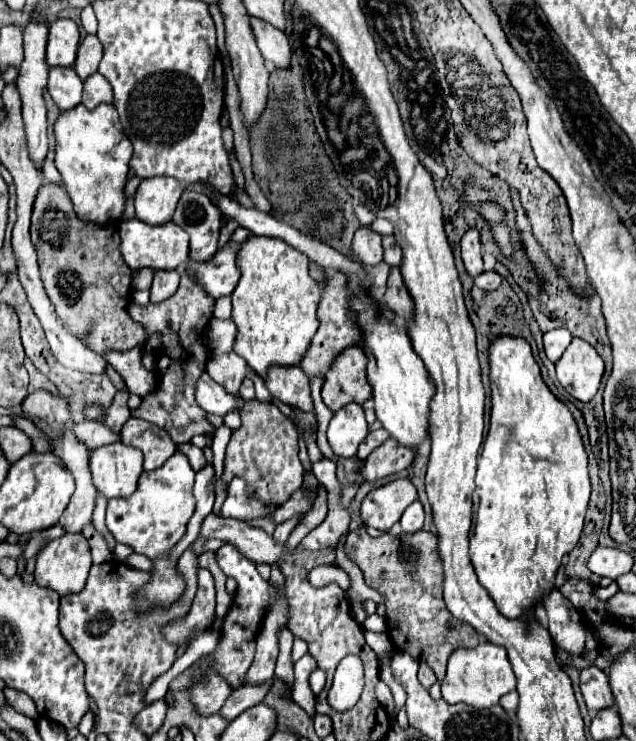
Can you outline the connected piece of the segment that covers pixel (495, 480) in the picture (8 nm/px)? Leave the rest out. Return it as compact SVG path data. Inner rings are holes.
M495 336L489 346L489 368L493 408L489 434L477 460L469 556L481 586L495 600L499 612L507 618L517 618L553 588L563 554L575 548L583 530L591 482L587 474L587 452L577 424L569 408L551 394L541 378L529 342L519 336Z

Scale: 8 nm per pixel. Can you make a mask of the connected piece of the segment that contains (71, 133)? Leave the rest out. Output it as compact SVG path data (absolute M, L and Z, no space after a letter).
M79 104L75 110L61 112L55 122L55 138L55 166L63 176L65 190L75 206L77 216L97 224L117 222L123 214L123 186L127 182L133 146L121 130L115 106L103 104L95 110L87 110L83 104Z

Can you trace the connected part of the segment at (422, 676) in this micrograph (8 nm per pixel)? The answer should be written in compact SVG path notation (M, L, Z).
M419 666L419 682L421 682L421 686L423 686L425 690L429 690L429 688L435 684L435 674L433 674L433 670L427 668L427 666Z

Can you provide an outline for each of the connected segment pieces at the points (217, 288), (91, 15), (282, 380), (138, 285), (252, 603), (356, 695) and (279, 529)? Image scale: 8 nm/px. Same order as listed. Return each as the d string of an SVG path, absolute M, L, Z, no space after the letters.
M229 242L221 250L217 250L217 254L207 262L189 260L185 272L195 278L195 282L199 282L199 286L203 286L203 290L211 298L217 300L221 296L229 296L239 282L239 270L235 266L237 250L239 244Z
M85 6L83 12L81 12L81 22L83 22L83 28L89 32L89 34L95 34L97 32L97 18L95 18L95 12L93 12L93 6Z
M271 366L267 370L265 386L271 396L285 404L299 406L305 412L313 410L313 400L309 394L309 378L299 366Z
M153 270L133 272L133 288L135 290L149 290L151 280L153 280Z
M225 544L223 548L217 551L217 562L224 574L237 580L239 590L237 596L233 598L233 606L229 610L229 614L223 620L223 632L221 632L221 642L215 648L215 670L221 672L221 676L233 686L241 686L247 668L253 662L253 652L255 652L255 636L259 632L259 624L261 618L265 616L265 608L267 608L267 582L259 576L259 572L255 570L255 562L251 562L249 558L245 558L233 544Z
M347 655L336 668L328 693L329 705L337 711L347 711L360 698L364 687L364 668L356 655Z
M287 520L287 522L283 522L283 524L277 524L276 530L273 534L275 542L279 542L279 544L285 544L287 536L291 534L291 530L293 530L293 520Z

